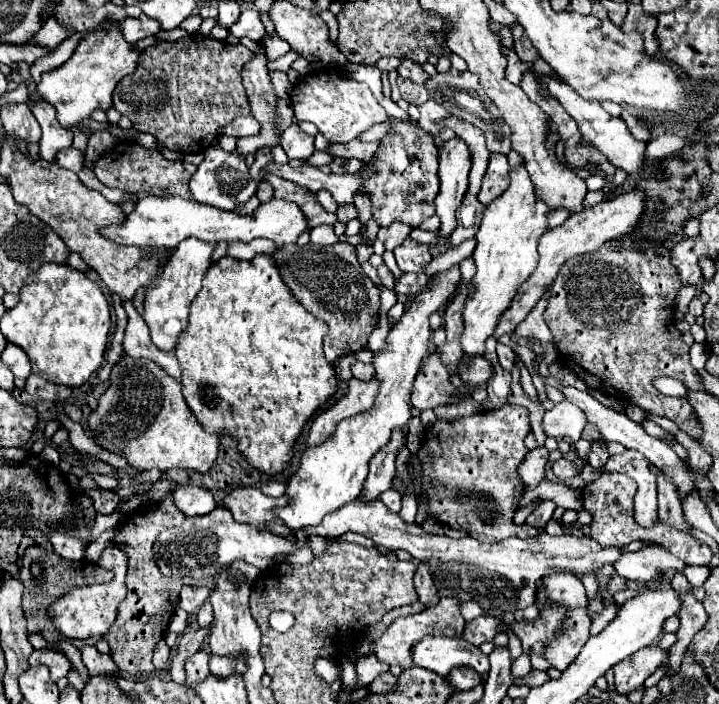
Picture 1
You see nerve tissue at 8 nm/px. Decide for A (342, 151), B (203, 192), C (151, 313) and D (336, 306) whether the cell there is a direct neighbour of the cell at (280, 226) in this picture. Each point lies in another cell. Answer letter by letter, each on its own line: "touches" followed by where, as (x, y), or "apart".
A: apart
B: touches (212, 205)
C: touches (197, 238)
D: touches (287, 242)

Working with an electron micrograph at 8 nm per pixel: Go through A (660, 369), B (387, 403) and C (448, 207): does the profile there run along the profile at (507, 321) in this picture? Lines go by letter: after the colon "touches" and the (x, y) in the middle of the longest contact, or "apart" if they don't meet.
A: touches (580, 254)
B: apart
C: apart

